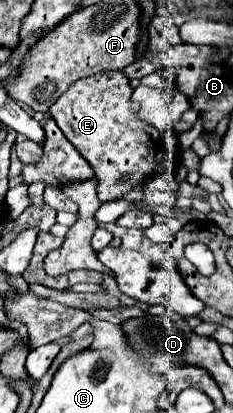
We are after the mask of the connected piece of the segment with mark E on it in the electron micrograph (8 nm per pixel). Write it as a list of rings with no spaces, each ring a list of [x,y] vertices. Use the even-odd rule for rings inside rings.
[[[109,71],[97,73],[93,77],[85,77],[75,81],[49,109],[49,115],[55,119],[57,127],[63,135],[77,147],[77,151],[89,161],[95,171],[95,179],[99,181],[97,195],[99,201],[113,201],[125,195],[133,185],[143,183],[151,177],[159,167],[157,151],[161,145],[161,137],[151,135],[151,125],[137,119],[139,105],[131,101],[131,85],[125,73]],[[125,173],[133,173],[131,181],[119,183]]]

